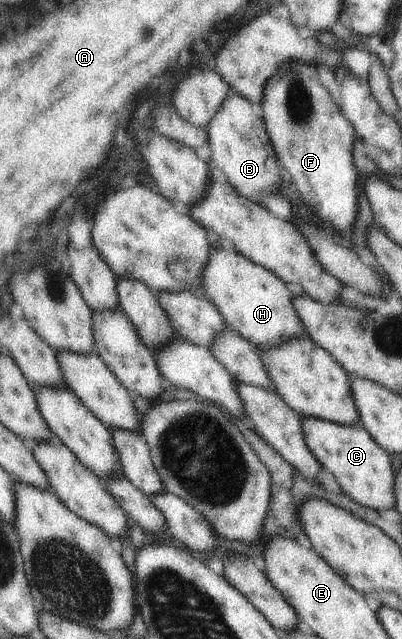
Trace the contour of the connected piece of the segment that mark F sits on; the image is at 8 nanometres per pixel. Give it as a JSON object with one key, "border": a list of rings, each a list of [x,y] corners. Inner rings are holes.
{"border":[[[291,61],[276,72],[264,90],[263,109],[265,128],[271,141],[274,153],[281,160],[281,169],[291,178],[297,188],[303,204],[315,213],[323,223],[329,223],[332,232],[341,240],[349,243],[355,228],[359,209],[364,209],[363,191],[359,192],[357,182],[360,174],[354,163],[354,140],[356,138],[352,124],[342,115],[334,99],[321,84],[318,71],[312,66],[297,64]]]}

